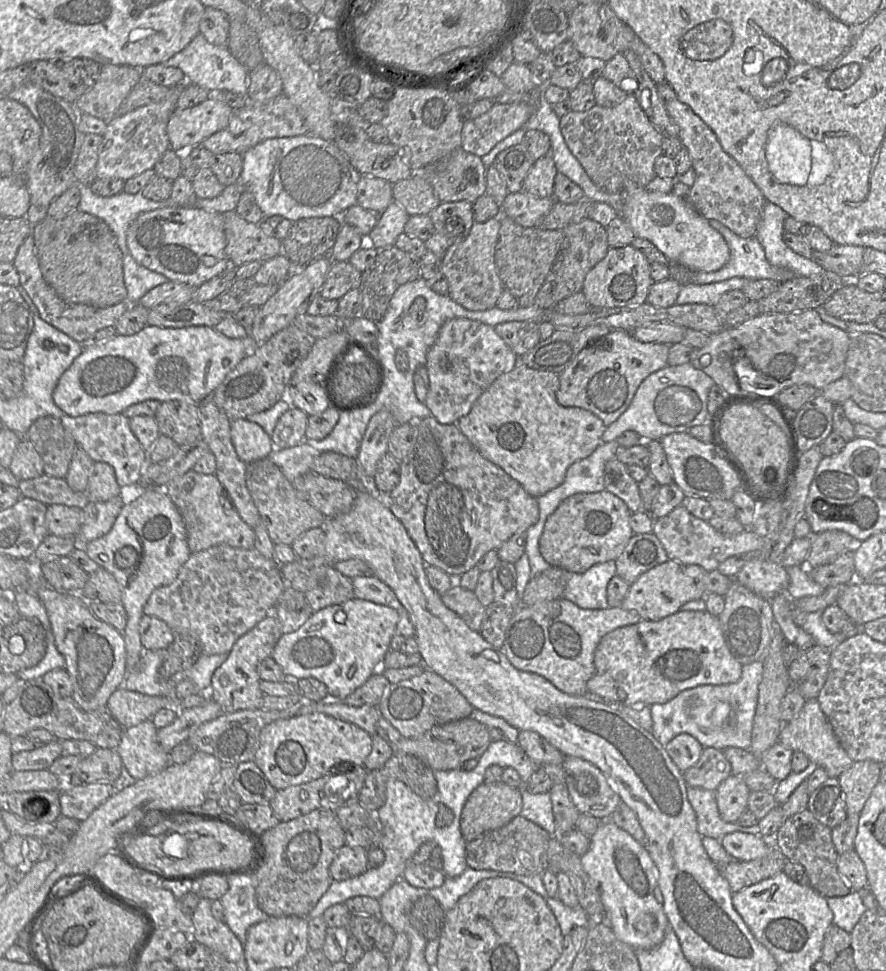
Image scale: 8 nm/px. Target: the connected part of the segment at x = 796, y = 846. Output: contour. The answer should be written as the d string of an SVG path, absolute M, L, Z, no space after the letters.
M802 810L785 819L775 837L775 847L790 861L800 863L809 877L809 885L822 896L845 896L853 891L851 886L841 877L837 869L838 852L833 842L831 829L808 810Z

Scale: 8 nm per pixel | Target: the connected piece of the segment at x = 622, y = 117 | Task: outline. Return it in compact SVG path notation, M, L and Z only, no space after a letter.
M633 94L612 108L596 104L588 111L571 111L560 118L559 125L569 150L601 189L624 193L628 188L646 188L656 177L654 163L662 155L663 135L652 125Z

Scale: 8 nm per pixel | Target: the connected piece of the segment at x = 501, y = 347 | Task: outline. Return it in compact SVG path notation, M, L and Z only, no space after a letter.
M468 318L448 320L440 328L437 338L426 356L429 390L424 404L438 422L457 424L461 417L470 412L476 400L498 377L515 368L519 358L495 332L494 327Z

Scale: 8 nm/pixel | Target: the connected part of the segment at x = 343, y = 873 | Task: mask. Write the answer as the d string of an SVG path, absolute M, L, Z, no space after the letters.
M342 846L330 866L333 881L341 881L364 873L368 869L367 849L360 846Z

